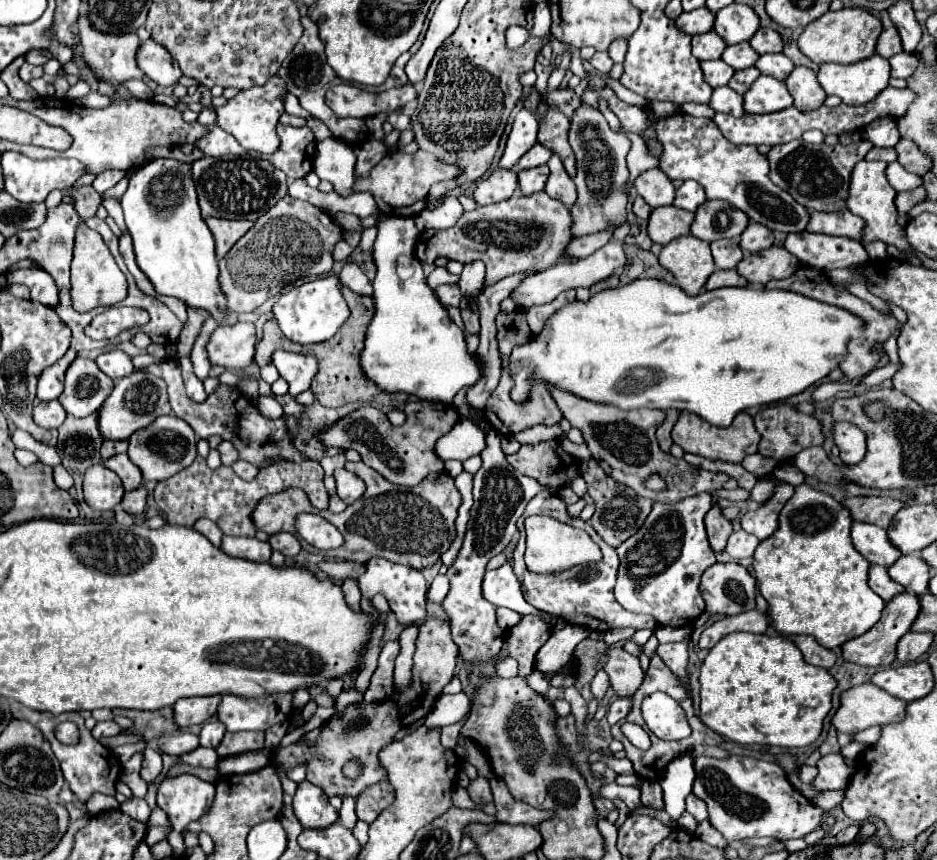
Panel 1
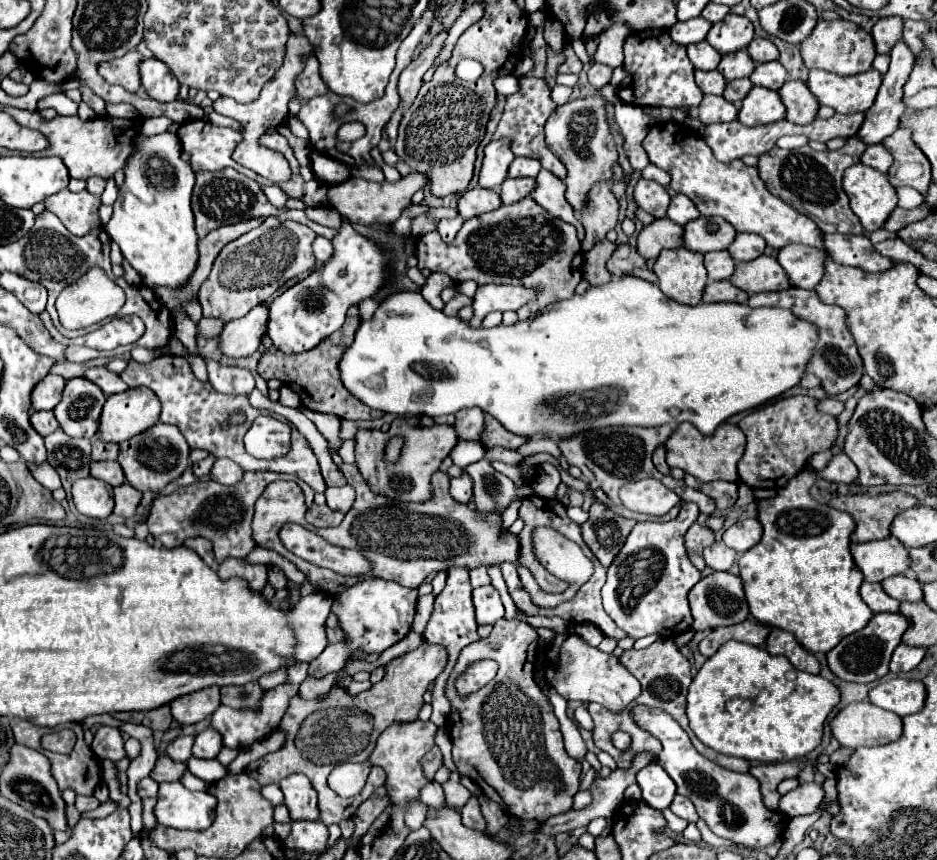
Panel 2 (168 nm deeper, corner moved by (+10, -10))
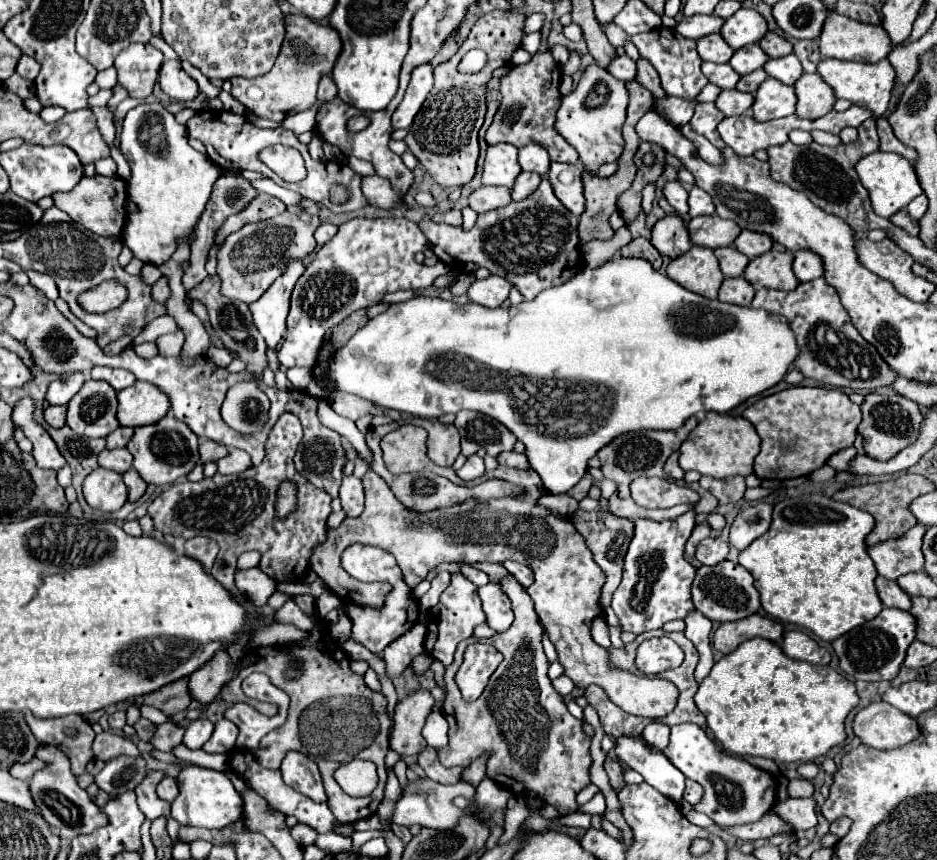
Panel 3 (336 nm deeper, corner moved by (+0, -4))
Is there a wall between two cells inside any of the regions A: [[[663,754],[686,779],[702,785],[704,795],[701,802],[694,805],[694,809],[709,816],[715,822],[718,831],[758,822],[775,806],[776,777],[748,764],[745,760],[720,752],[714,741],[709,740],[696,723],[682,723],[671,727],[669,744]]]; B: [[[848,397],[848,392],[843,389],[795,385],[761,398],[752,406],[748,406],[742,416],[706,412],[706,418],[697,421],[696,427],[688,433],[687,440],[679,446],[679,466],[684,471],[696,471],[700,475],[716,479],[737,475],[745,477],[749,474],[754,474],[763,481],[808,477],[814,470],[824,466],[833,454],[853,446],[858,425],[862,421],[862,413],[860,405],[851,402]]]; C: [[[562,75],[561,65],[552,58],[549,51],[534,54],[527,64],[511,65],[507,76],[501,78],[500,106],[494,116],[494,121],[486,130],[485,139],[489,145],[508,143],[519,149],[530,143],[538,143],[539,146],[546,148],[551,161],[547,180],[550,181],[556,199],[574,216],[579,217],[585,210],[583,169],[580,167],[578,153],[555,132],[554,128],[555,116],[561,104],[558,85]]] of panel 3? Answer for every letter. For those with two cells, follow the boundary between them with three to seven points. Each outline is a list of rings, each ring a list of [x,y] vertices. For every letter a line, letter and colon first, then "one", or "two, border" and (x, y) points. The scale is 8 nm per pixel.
A: one
B: two, border (741, 416), (751, 423), (760, 440), (759, 451), (752, 463), (753, 473)
C: two, border (551, 162), (559, 161), (579, 165)

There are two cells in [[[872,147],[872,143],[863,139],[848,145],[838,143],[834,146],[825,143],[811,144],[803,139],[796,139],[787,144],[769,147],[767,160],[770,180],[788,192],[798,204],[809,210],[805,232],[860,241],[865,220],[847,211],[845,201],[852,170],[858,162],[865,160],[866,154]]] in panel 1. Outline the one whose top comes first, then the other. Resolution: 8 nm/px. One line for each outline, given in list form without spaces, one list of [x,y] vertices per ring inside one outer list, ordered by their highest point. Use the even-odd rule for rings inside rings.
[[[803,139],[791,140],[787,144],[769,147],[769,178],[809,211],[838,212],[846,209],[852,170],[858,162],[865,160],[872,147],[872,143],[863,139],[834,146],[811,144]]]
[[[847,209],[838,212],[809,211],[809,220],[805,232],[821,233],[832,236],[861,239],[865,220]]]

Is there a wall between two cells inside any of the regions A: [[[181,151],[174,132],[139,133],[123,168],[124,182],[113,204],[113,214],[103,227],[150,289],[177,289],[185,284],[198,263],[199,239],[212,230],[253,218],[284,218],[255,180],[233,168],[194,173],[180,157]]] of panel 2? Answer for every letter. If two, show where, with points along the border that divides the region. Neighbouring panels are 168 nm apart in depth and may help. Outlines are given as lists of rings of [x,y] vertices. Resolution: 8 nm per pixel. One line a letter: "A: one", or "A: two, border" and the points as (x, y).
A: two, border (195, 173), (190, 205), (194, 216), (194, 230), (199, 238)

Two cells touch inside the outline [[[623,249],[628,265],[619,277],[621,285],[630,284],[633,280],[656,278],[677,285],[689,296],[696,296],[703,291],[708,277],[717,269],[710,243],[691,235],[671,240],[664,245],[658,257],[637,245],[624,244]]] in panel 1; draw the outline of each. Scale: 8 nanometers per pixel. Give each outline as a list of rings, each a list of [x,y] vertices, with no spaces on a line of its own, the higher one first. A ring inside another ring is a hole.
[[[691,235],[671,240],[664,245],[659,255],[657,258],[661,266],[673,274],[677,286],[689,296],[701,293],[708,277],[717,269],[712,257],[710,243]]]
[[[623,245],[628,265],[620,275],[620,284],[626,285],[633,280],[656,278],[663,280],[667,284],[677,285],[673,274],[661,266],[657,256],[650,251],[642,250],[637,245]]]

